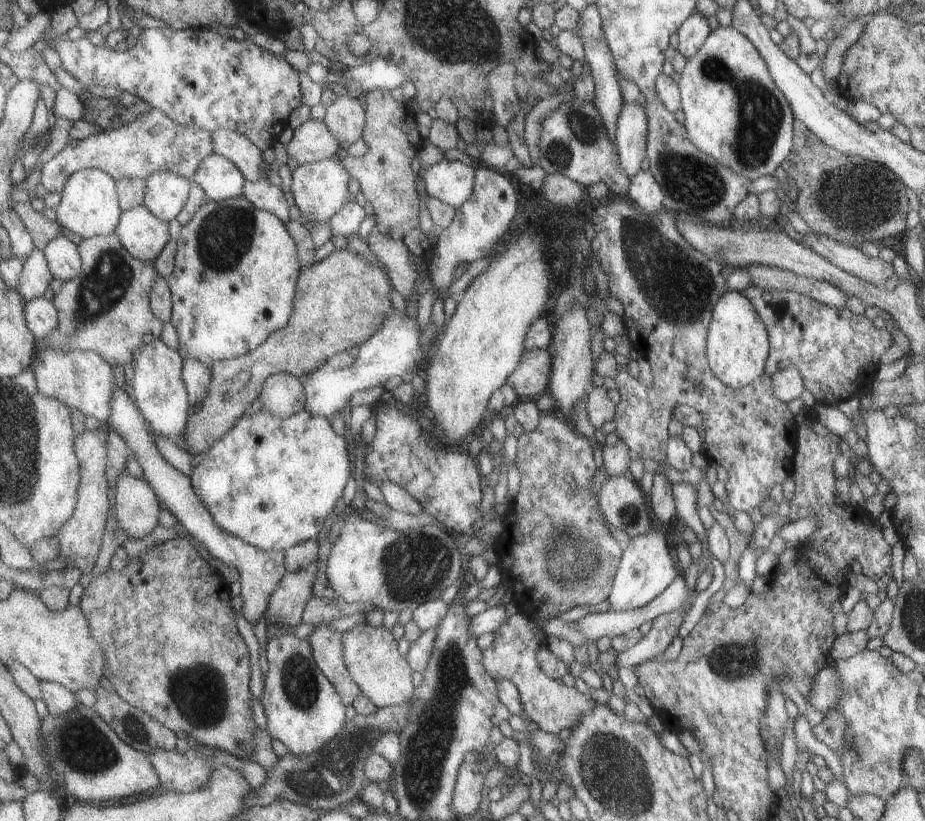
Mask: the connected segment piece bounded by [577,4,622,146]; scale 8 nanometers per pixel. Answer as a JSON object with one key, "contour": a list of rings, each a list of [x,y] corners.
{"contour":[[[587,4],[578,14],[577,26],[579,28],[577,28],[577,32],[579,32],[579,40],[583,48],[583,62],[587,62],[587,66],[589,66],[588,74],[591,76],[594,84],[594,96],[591,102],[597,109],[597,112],[599,112],[599,116],[601,116],[607,138],[615,146],[615,118],[619,114],[619,108],[621,108],[622,103],[618,82],[615,80],[615,68],[613,68],[612,58],[602,35],[597,7],[594,4]]]}

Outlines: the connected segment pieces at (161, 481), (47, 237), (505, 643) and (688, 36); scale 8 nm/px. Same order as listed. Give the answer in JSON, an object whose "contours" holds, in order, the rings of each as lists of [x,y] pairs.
{"contours":[[[[115,388],[115,398],[113,406],[111,406],[111,420],[109,425],[112,425],[129,445],[131,455],[135,456],[138,464],[141,466],[144,478],[150,485],[154,487],[155,494],[164,506],[175,513],[181,525],[192,535],[196,540],[201,542],[206,550],[214,557],[214,559],[221,561],[225,565],[234,566],[239,575],[241,584],[240,596],[242,598],[243,606],[241,612],[244,618],[251,624],[255,625],[261,618],[265,617],[265,612],[269,608],[271,596],[275,594],[275,590],[279,586],[283,577],[288,573],[286,569],[286,551],[279,552],[276,550],[258,549],[256,546],[241,540],[239,536],[223,530],[213,520],[213,516],[203,500],[195,494],[195,488],[190,476],[183,474],[175,466],[171,466],[163,454],[159,452],[159,447],[151,430],[147,428],[147,421],[137,403],[130,389],[123,390],[123,388]]],[[[29,200],[25,202],[13,201],[13,210],[25,222],[27,230],[34,238],[36,248],[44,250],[49,242],[62,234],[63,228],[60,224],[57,221],[49,220],[43,211],[36,211]]],[[[523,612],[515,613],[509,618],[506,618],[506,621],[499,626],[497,630],[493,630],[493,642],[482,651],[482,665],[486,669],[486,673],[490,674],[491,678],[494,678],[497,682],[499,680],[509,680],[518,690],[520,701],[522,704],[521,716],[529,718],[539,729],[545,731],[546,733],[558,734],[560,730],[571,730],[577,722],[579,716],[583,714],[589,714],[593,708],[595,708],[595,701],[587,693],[580,693],[574,687],[567,687],[561,683],[560,680],[551,680],[547,678],[545,674],[539,670],[537,662],[535,662],[535,654],[537,650],[543,645],[544,638],[539,638],[537,634],[537,628],[533,626],[534,622],[529,620]]],[[[691,13],[683,20],[683,24],[677,28],[675,36],[677,36],[677,52],[688,59],[701,48],[701,44],[705,42],[707,35],[711,32],[707,25],[707,19],[701,14]]]]}

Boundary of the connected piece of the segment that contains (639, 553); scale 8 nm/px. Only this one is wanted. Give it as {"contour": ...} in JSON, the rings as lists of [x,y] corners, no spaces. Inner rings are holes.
{"contour":[[[654,525],[645,534],[633,537],[623,549],[617,563],[611,588],[607,594],[609,611],[626,611],[639,608],[663,592],[675,580],[681,570],[677,566],[673,548],[665,540],[665,536]]]}

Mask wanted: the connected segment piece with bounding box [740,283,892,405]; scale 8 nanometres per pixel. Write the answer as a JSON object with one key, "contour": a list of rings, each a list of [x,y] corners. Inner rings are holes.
{"contour":[[[750,283],[740,293],[749,300],[767,332],[768,353],[764,373],[771,376],[787,367],[796,368],[801,374],[805,390],[811,392],[817,403],[836,405],[861,395],[873,382],[879,356],[892,344],[892,335],[885,328],[874,328],[871,320],[864,315],[851,313],[846,307],[831,308],[793,291],[763,290]]]}

